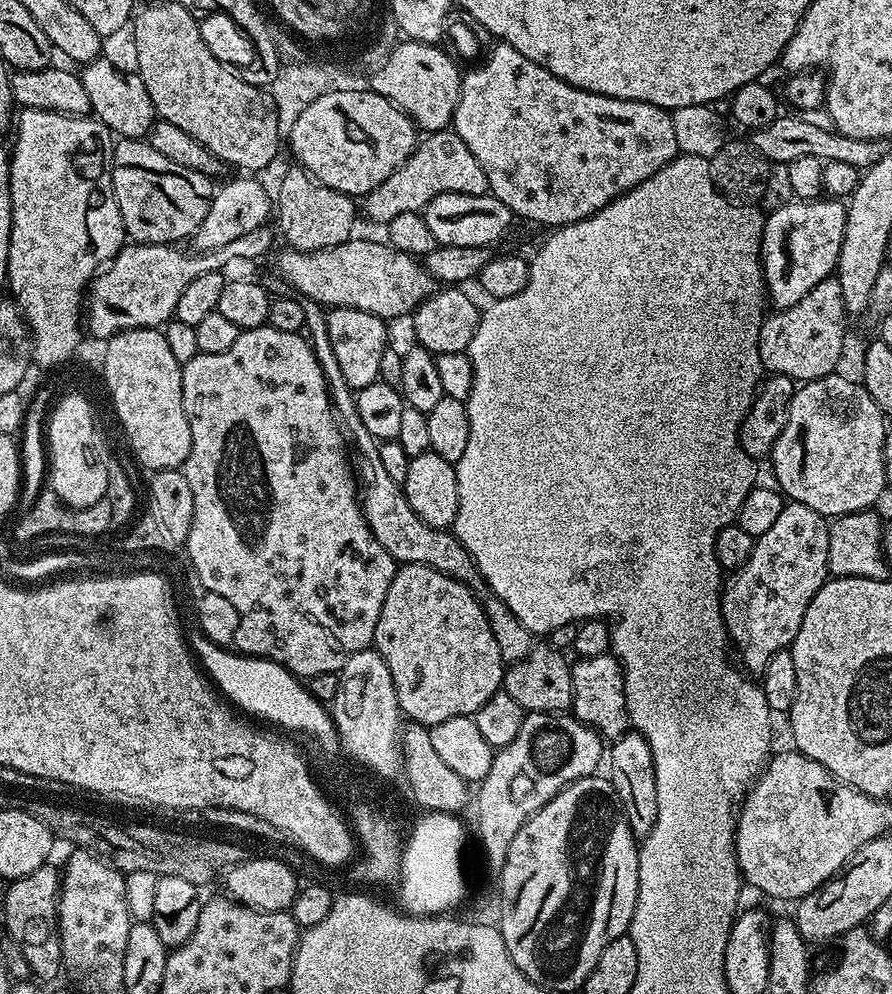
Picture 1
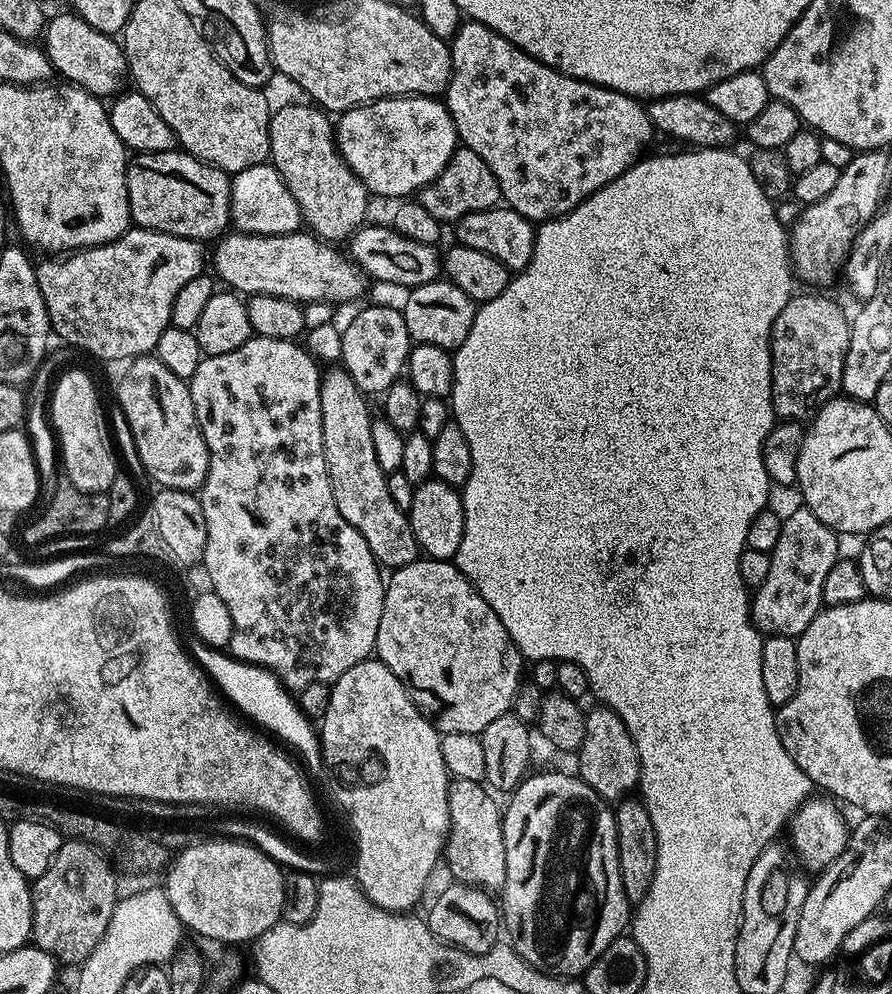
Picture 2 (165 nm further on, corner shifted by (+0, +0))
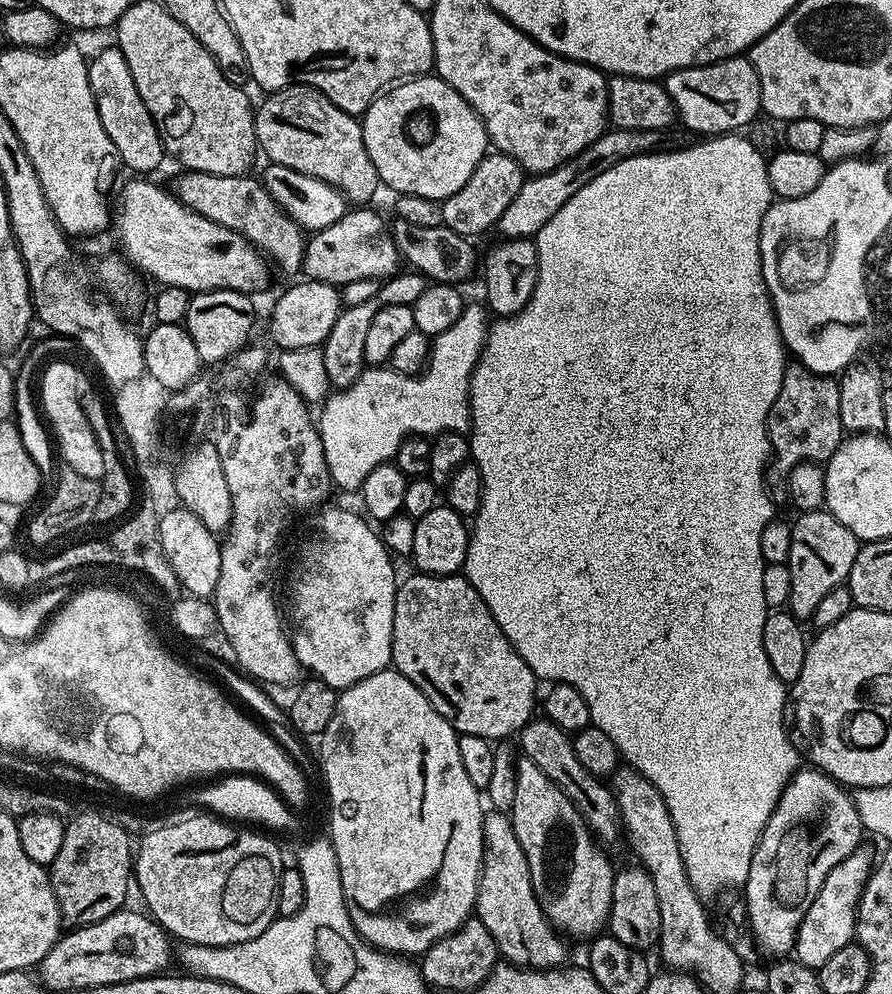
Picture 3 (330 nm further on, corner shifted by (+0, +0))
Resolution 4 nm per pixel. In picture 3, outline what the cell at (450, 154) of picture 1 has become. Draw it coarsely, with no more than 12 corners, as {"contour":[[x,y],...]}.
{"contour":[[489,151],[441,203],[443,227],[477,238],[514,202],[524,169]]}

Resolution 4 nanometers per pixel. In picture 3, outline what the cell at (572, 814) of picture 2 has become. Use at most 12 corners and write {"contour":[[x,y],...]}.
{"contour":[[534,762],[511,835],[557,933],[605,931],[614,867]]}

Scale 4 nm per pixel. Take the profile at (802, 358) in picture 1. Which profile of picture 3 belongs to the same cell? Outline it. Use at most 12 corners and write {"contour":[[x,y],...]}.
{"contour":[[789,363],[768,411],[777,470],[827,461],[839,383]]}

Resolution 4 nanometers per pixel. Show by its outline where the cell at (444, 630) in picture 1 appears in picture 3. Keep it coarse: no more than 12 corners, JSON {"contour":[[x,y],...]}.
{"contour":[[463,575],[399,581],[392,659],[460,734],[533,719],[538,678]]}

